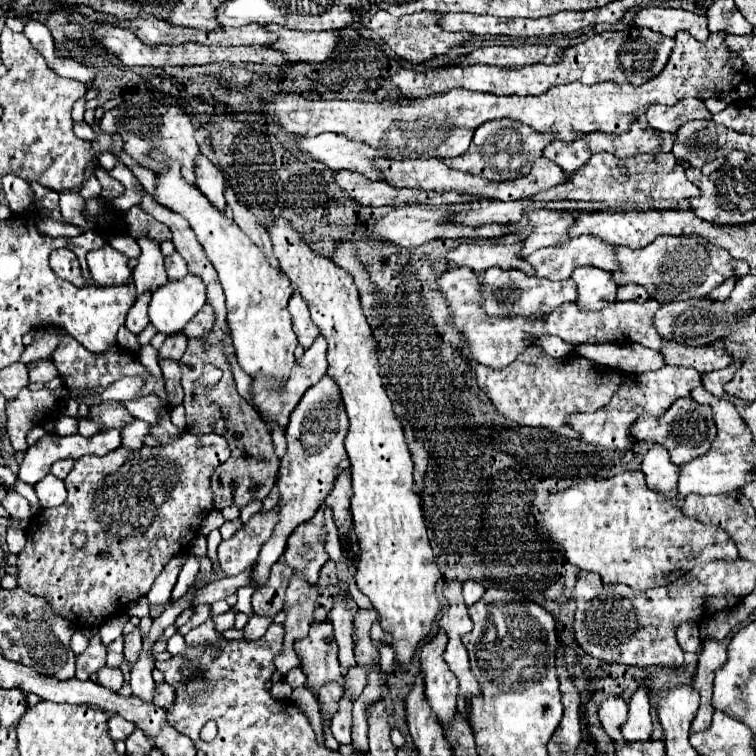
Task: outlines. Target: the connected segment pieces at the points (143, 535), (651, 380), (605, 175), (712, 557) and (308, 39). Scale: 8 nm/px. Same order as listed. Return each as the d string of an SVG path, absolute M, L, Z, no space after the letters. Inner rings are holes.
M180 430L184 432L184 436L180 438L174 438L172 442L164 444L164 446L142 446L140 450L128 450L126 446L120 446L116 448L114 452L108 452L106 456L82 456L80 462L76 462L74 470L68 474L68 478L64 480L66 484L66 490L68 490L68 500L62 504L62 506L56 506L56 508L46 508L46 510L40 510L38 514L32 516L28 528L26 528L26 546L24 550L18 554L18 560L16 560L16 566L18 566L18 586L32 592L32 594L38 594L38 596L44 596L48 598L48 602L52 604L54 612L64 616L68 622L72 622L74 628L82 630L82 628L98 628L102 622L106 622L108 618L112 616L120 616L126 612L126 608L140 596L146 596L148 590L152 588L156 576L162 572L162 568L168 564L168 560L180 552L184 552L192 538L196 538L198 534L198 528L200 528L200 522L208 516L208 512L214 508L212 506L212 488L210 488L210 476L212 472L230 458L230 448L228 448L228 442L218 436L218 434L202 434L202 436L196 436L188 430ZM74 532L84 532L88 536L88 542L82 550L74 548L70 538ZM102 552L108 552L108 558L102 558Z
M662 366L654 372L644 372L640 376L630 376L630 382L626 380L620 390L614 394L612 402L604 408L600 408L594 414L572 414L568 418L570 428L582 434L582 440L588 444L604 446L604 448L616 448L616 450L628 450L632 448L632 424L642 414L654 414L664 416L664 412L678 400L690 396L690 392L702 384L702 378L698 372L692 372L692 368L672 368Z
M672 152L668 154L638 154L630 158L616 158L612 154L594 154L582 168L578 168L564 184L536 194L532 200L616 200L628 202L638 198L682 200L700 196L700 190L686 178L684 166L678 164Z
M640 470L624 472L620 476L614 476L612 480L588 480L564 492L552 494L542 524L550 532L550 538L564 548L566 560L570 564L600 574L604 584L620 582L636 592L668 586L676 582L682 574L690 572L696 564L716 562L716 560L734 562L738 558L736 544L728 536L728 532L724 532L714 524L704 524L694 518L688 518L676 508L666 510L664 500L660 498L660 494L652 492L646 486L644 472Z
M270 24L268 30L278 34L278 40L270 46L284 52L292 62L324 62L342 40L338 32L300 32L278 24Z

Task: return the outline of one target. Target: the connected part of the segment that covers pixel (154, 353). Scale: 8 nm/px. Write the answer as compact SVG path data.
M150 344L140 348L138 360L153 376L161 376L162 372L158 364L158 350Z

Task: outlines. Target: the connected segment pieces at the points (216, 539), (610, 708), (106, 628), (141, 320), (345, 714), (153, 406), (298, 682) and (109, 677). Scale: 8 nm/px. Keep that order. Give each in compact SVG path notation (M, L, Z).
M212 530L206 540L208 540L208 558L210 558L212 562L216 562L216 548L218 548L218 544L222 542L220 532L218 532L218 530Z
M610 696L610 698L606 698L606 700L602 702L598 714L600 714L600 722L602 722L606 734L608 734L616 744L626 746L628 742L624 740L620 728L624 726L624 722L626 722L626 718L628 718L628 704L626 704L622 698Z
M124 614L124 616L114 618L114 620L110 620L108 624L100 626L100 628L98 628L98 634L102 636L104 644L110 644L112 640L120 638L120 636L122 636L122 628L124 628L124 624L126 624L126 622L128 622L128 616Z
M144 292L136 298L136 304L130 308L130 312L126 316L126 326L134 334L140 334L146 328L146 324L150 322L148 320L148 304L150 304L150 292Z
M346 690L338 700L338 712L332 718L332 734L340 744L350 744L350 728L352 728L352 694Z
M146 396L142 400L130 400L130 402L120 402L120 406L126 408L126 412L138 420L144 420L148 424L156 424L158 420L158 412L154 410L160 410L160 404L156 400L156 396Z
M292 668L286 676L286 682L292 686L292 688L298 688L298 686L304 686L304 682L306 682L306 676L304 676L304 672L302 672L302 668Z
M104 666L104 668L100 668L100 670L92 676L92 680L94 680L96 684L112 690L112 692L118 692L118 690L122 688L122 684L124 684L124 674L122 674L120 668Z

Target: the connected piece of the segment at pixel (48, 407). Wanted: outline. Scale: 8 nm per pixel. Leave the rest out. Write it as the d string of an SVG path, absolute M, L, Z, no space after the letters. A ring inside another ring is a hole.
M24 388L16 400L8 402L6 432L14 452L26 452L26 432L34 424L40 424L50 412L54 412L54 396L48 388L42 388L38 392Z

